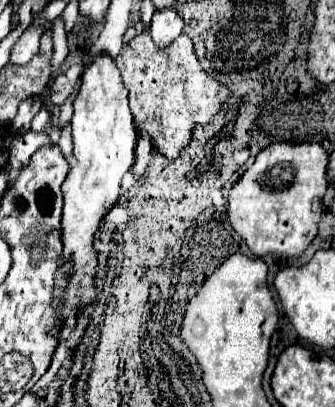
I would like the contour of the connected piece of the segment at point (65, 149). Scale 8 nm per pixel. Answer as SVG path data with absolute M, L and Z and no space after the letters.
M67 123L61 131L59 131L59 139L57 139L57 145L61 147L61 152L65 157L72 155L73 141L71 135L71 125Z

